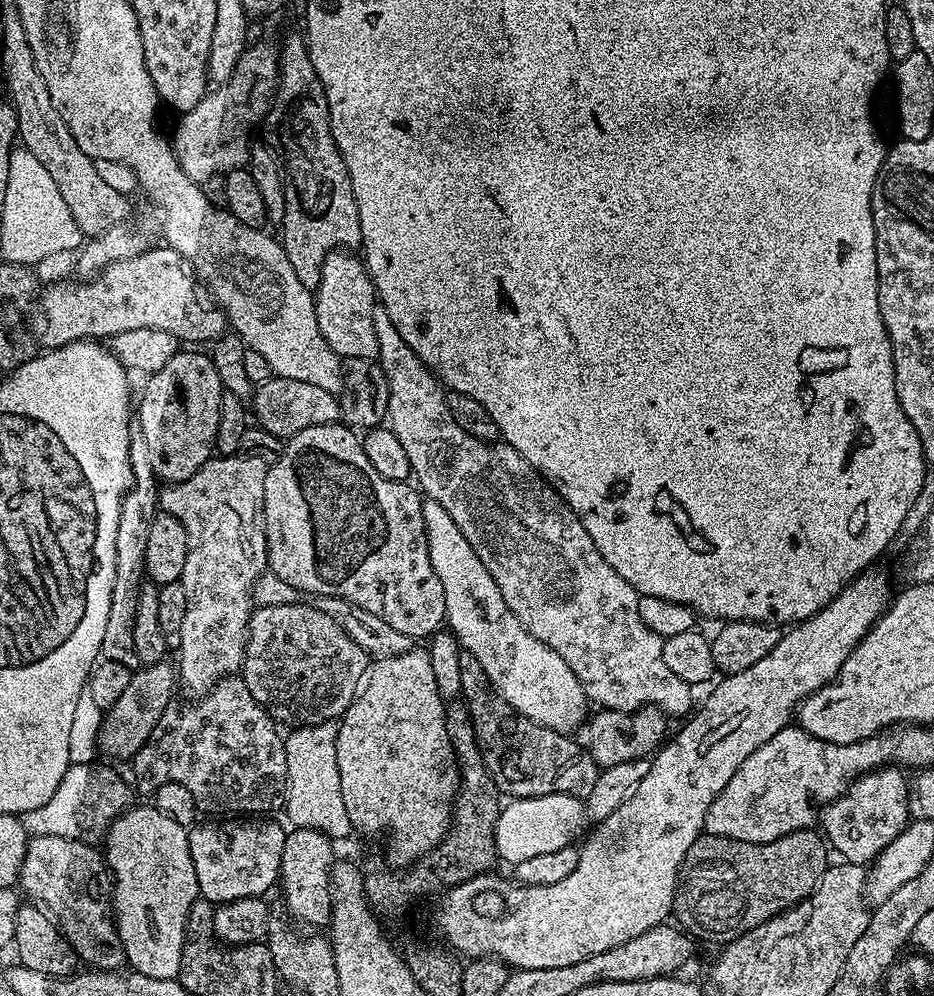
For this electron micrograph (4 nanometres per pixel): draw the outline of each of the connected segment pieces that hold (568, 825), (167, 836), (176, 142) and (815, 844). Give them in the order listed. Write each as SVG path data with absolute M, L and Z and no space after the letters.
M571 794L513 799L501 809L496 820L497 857L503 863L506 861L510 866L515 866L535 855L550 854L551 851L567 848L576 836L582 836L587 831L589 822L585 801Z
M133 806L125 809L112 821L106 835L107 842L106 864L114 877L114 895L110 903L129 967L142 973L144 977L159 980L177 979L180 973L181 952L187 940L190 906L200 896L198 874L194 874L194 858L190 858L188 828L174 822L174 818L162 814L162 810L155 806Z
M256 44L245 48L234 74L224 84L215 85L194 110L179 117L180 125L170 136L172 151L182 170L194 182L203 182L211 176L224 176L236 168L247 165L250 151L248 135L252 127L259 125L267 116L276 95L280 79L278 52L268 44Z
M812 828L791 832L782 838L774 838L774 842L761 844L702 834L694 842L694 846L690 846L684 859L684 867L680 869L674 905L674 920L675 916L677 920L675 923L697 941L709 940L712 944L718 944L717 946L728 945L740 935L762 926L780 912L785 912L806 899L815 890L815 884L822 878L823 872L828 869L828 856L830 857L830 848L825 837Z

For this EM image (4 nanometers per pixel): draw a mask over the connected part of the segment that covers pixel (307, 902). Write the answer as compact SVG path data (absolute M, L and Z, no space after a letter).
M292 828L282 846L279 891L284 891L284 904L295 921L312 922L324 927L332 914L332 856L333 841L313 828Z

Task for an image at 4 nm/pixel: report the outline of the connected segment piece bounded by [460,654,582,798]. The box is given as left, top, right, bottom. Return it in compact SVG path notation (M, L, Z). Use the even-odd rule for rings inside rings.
M461 655L460 665L462 666L462 686L460 691L468 706L468 713L474 722L474 734L478 746L482 750L482 762L486 762L488 773L494 778L494 782L499 786L501 793L510 798L514 792L544 792L548 784L552 784L552 776L557 776L568 765L568 760L572 760L572 752L582 752L581 745L572 746L577 742L571 735L563 732L555 732L546 726L538 726L530 718L518 714L508 703L500 698L495 688L488 683L486 674L482 666L474 657Z

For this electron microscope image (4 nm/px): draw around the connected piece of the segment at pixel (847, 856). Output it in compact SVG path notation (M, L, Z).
M896 766L877 768L874 772L865 772L852 781L850 787L845 790L837 800L828 801L822 812L822 824L824 820L823 835L830 845L831 851L836 852L837 857L854 864L867 865L875 860L876 856L902 834L902 830L910 823L910 780L904 777L905 773Z

